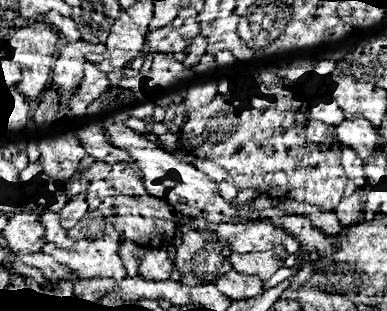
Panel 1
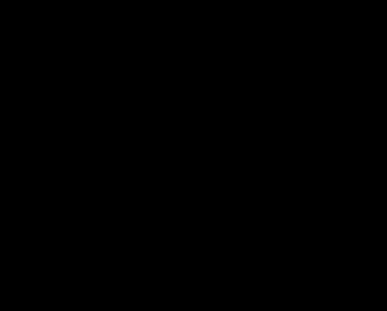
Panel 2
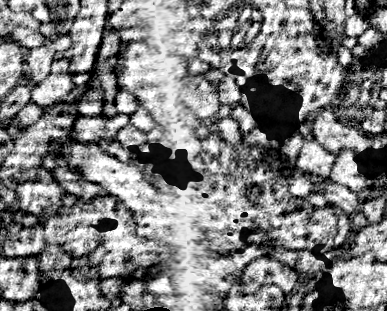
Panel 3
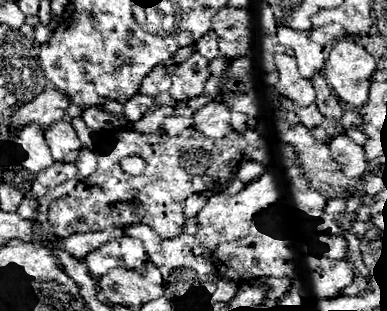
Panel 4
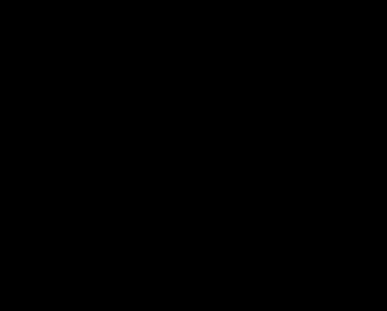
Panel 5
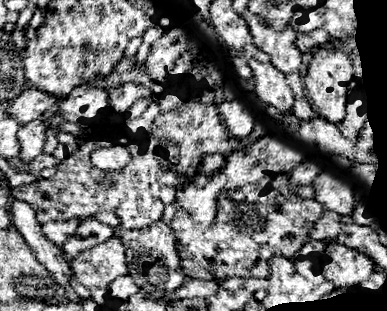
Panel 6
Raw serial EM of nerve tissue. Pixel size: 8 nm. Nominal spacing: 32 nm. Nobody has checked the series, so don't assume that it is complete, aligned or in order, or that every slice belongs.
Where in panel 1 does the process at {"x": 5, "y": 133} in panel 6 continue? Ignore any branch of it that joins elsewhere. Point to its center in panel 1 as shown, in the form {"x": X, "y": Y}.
{"x": 358, "y": 135}

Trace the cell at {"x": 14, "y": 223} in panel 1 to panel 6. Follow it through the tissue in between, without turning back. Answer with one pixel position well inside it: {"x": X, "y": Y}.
{"x": 345, "y": 268}

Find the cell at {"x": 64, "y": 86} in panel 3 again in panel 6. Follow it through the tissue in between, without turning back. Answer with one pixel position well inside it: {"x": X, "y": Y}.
{"x": 272, "y": 87}

